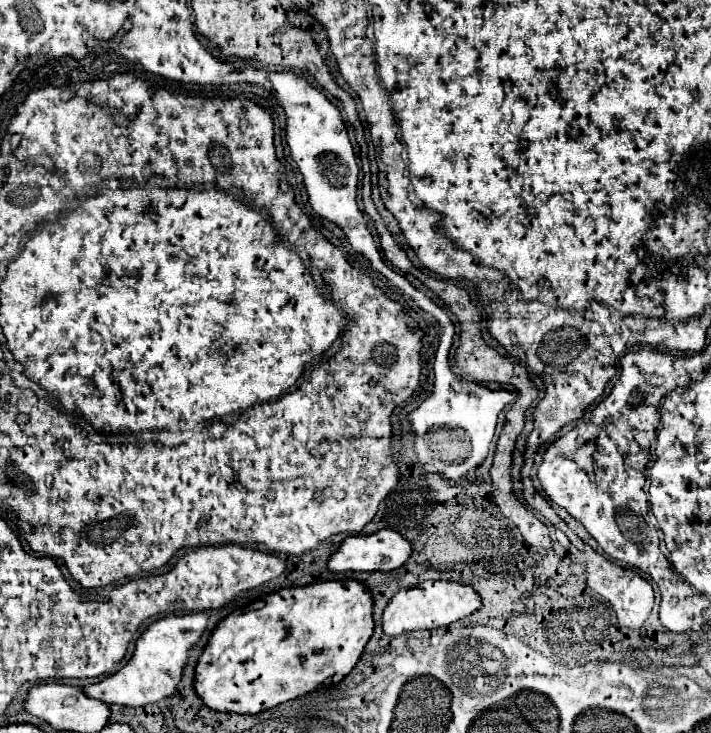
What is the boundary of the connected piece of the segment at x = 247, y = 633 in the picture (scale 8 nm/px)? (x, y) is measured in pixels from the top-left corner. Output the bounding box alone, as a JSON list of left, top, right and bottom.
[193,579,373,715]

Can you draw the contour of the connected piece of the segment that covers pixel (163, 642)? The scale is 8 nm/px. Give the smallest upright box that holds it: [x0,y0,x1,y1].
[83,613,207,707]

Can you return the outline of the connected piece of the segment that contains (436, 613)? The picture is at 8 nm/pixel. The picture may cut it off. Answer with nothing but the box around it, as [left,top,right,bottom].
[383,581,481,637]

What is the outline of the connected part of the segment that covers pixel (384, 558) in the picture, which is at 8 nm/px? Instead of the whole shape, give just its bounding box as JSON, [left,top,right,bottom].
[327,529,411,573]

